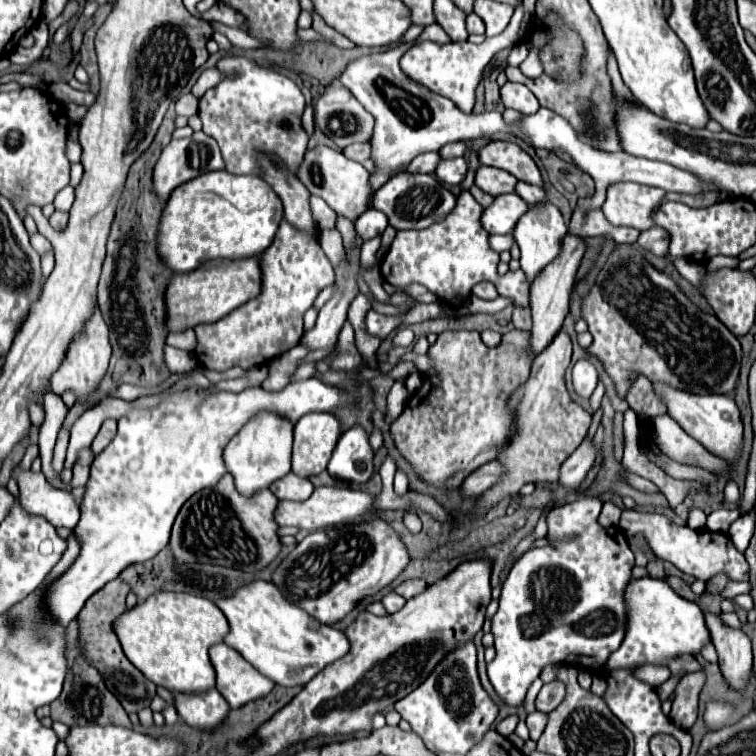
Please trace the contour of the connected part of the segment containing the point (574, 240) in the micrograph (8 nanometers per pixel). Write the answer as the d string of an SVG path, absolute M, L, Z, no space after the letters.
M567 235L561 245L561 255L531 285L531 313L533 313L533 327L531 327L531 339L529 339L529 355L537 357L557 335L557 329L561 329L565 315L569 313L569 295L575 281L575 271L581 263L581 257L585 253L585 241L573 235Z

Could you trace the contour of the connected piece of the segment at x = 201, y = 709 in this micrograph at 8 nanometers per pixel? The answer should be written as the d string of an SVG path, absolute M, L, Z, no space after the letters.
M213 687L207 693L173 693L179 717L197 729L215 729L229 713L227 701Z

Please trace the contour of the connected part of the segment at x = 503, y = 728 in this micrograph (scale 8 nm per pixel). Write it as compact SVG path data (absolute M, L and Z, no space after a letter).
M509 715L509 717L505 717L505 719L497 725L497 731L499 731L501 735L509 737L509 735L515 731L517 723L519 723L519 717L517 717L517 715Z

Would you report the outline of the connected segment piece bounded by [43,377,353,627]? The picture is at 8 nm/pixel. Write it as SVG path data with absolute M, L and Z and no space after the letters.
M311 377L305 381L293 381L279 393L269 393L261 387L245 389L241 393L187 387L173 395L167 395L159 405L151 409L133 407L125 417L117 421L115 439L95 457L91 465L91 477L85 485L85 495L79 505L81 519L77 523L77 529L73 529L73 535L77 535L77 541L81 543L81 551L71 567L45 589L45 611L53 615L57 623L67 627L79 615L85 601L105 583L117 579L119 573L129 565L153 559L169 543L173 519L177 517L177 511L183 507L183 503L197 491L217 485L219 479L227 473L227 467L223 463L223 449L255 413L267 409L285 415L291 421L297 421L305 413L331 411L337 405L347 405L351 401L353 397L341 393L337 387L325 385L323 381Z

